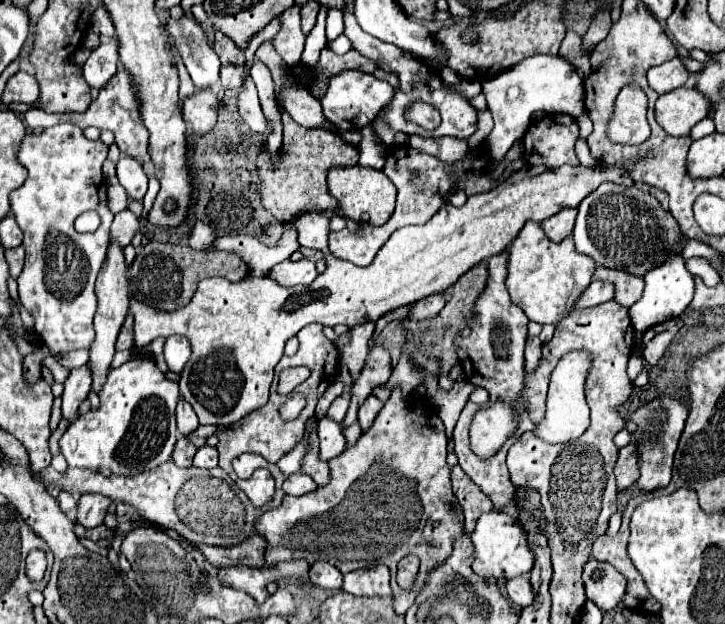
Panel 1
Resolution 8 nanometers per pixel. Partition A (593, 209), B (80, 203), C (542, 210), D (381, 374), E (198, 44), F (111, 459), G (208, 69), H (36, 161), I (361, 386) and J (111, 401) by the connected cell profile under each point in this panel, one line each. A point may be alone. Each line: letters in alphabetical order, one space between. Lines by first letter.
A
B H
C
D I
E G
F J

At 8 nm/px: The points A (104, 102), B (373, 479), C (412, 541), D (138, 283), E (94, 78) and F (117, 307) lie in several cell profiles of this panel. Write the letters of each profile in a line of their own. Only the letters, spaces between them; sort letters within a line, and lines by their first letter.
A
B C
D
E
F

